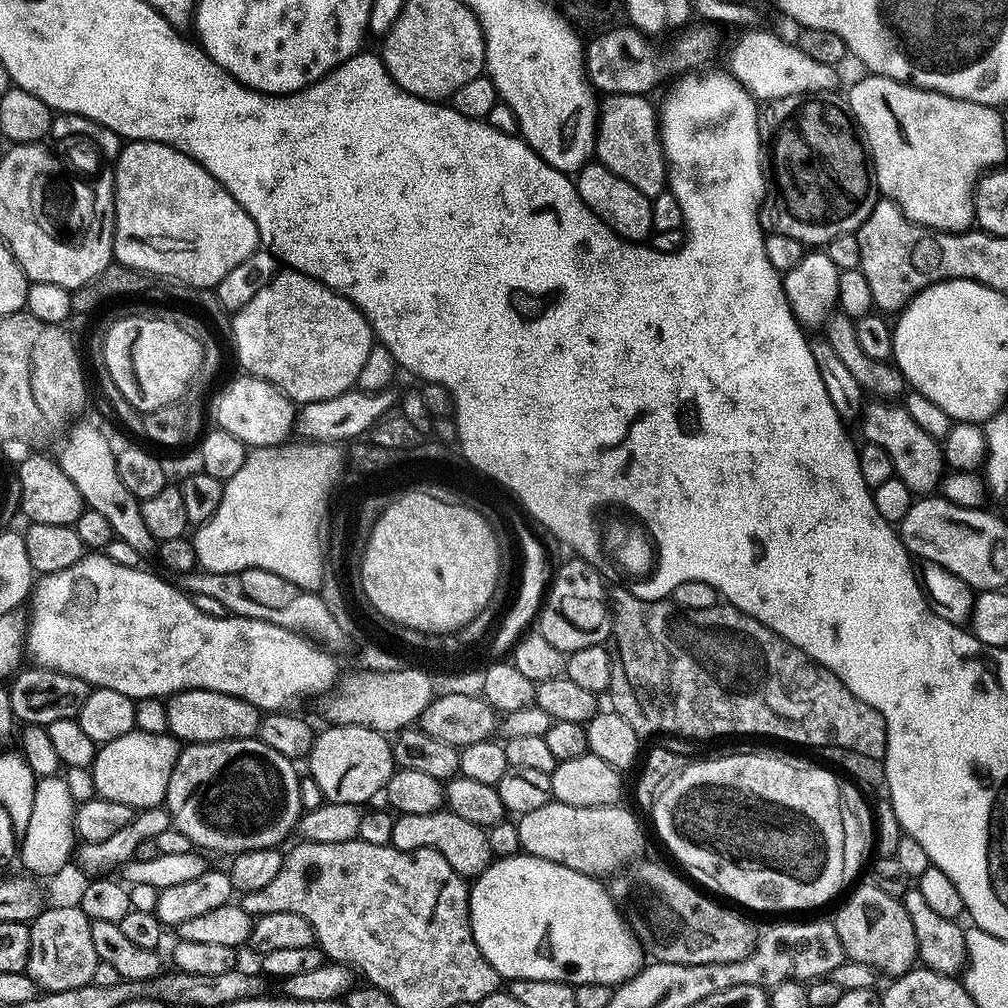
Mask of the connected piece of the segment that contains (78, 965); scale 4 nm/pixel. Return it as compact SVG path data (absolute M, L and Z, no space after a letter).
M45 907L30 924L30 954L27 973L45 993L78 990L92 983L97 966L94 942L90 939L92 921L79 907Z

